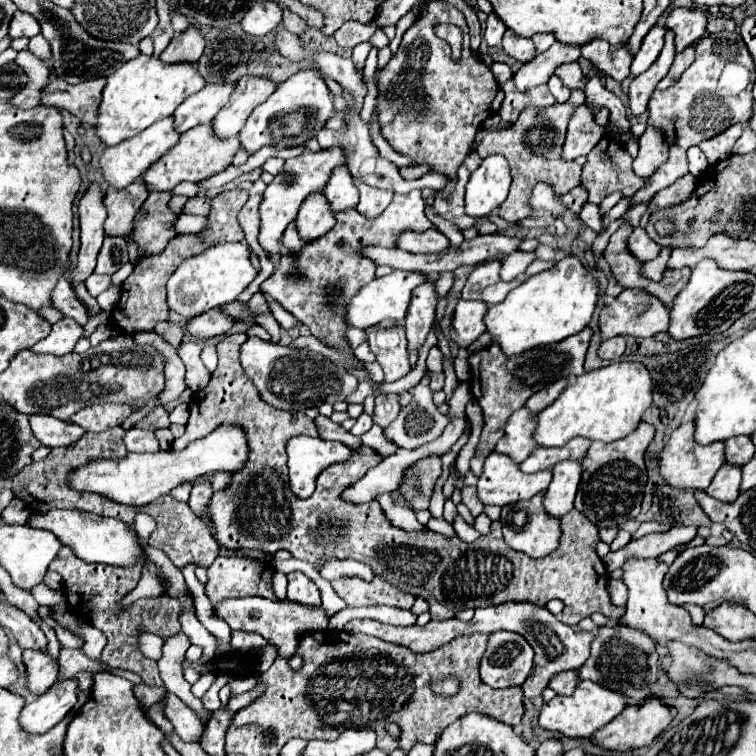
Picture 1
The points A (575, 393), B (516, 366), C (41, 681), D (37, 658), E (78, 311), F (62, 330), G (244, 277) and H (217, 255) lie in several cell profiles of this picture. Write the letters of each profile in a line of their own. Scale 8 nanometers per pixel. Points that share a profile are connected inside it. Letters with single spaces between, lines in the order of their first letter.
A
B
C D
E
F
G H

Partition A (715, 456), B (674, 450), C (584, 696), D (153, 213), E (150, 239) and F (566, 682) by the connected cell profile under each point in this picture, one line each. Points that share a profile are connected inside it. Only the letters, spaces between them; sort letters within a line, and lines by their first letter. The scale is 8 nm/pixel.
A B
C
D E
F

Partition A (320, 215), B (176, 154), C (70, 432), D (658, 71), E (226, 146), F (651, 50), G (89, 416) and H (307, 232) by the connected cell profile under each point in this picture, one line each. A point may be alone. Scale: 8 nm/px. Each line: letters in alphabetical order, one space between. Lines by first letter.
A H
B E
C
D
F
G

